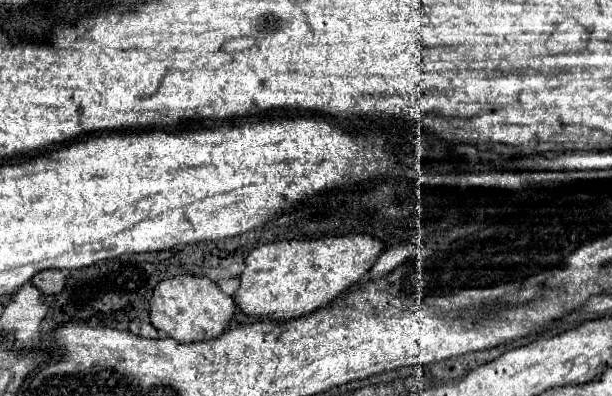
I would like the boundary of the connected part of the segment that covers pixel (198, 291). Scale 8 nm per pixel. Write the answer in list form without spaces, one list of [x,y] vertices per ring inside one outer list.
[[[175,276],[163,280],[153,290],[151,324],[177,342],[203,342],[221,336],[235,314],[235,302],[215,282],[199,276]]]

